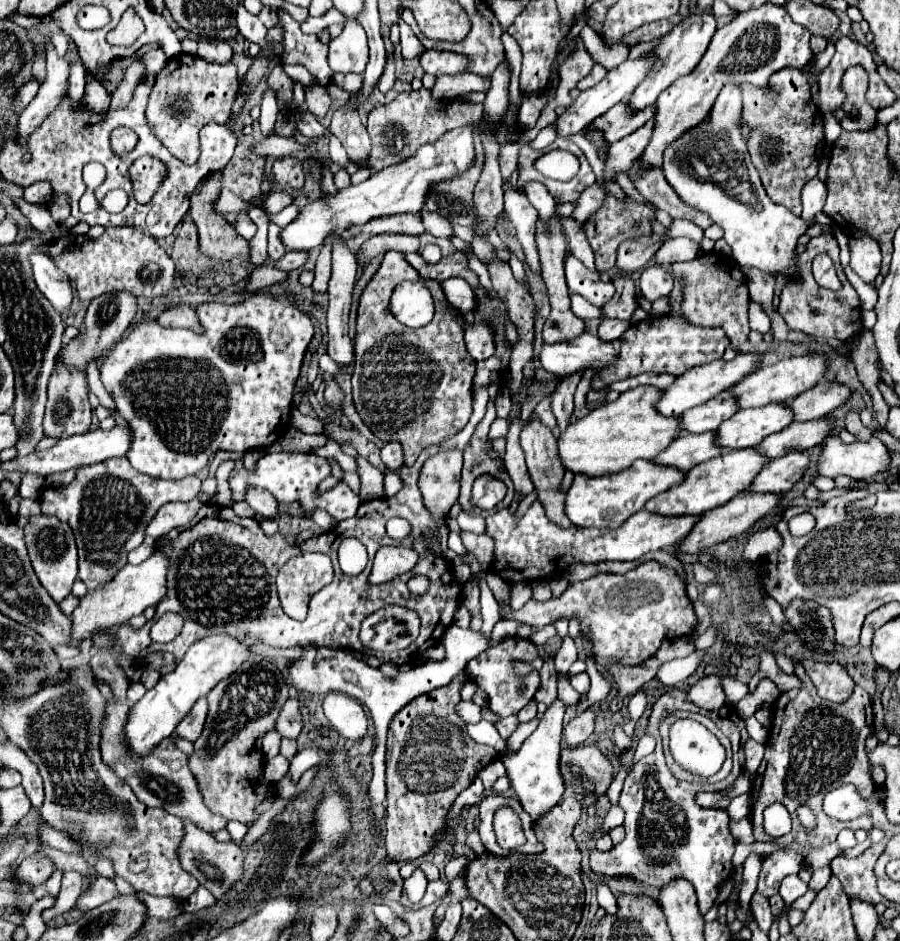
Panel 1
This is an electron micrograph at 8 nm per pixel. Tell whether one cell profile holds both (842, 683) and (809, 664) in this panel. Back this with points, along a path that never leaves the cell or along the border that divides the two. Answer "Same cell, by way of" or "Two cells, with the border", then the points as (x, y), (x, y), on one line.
Same cell, by way of (826, 671)

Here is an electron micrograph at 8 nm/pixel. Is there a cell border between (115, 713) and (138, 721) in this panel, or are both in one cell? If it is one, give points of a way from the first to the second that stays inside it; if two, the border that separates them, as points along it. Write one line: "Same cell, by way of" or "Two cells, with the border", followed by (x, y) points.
Two cells, with the border (132, 706), (125, 726), (125, 738), (127, 744), (137, 754), (147, 755), (161, 740), (171, 737)

